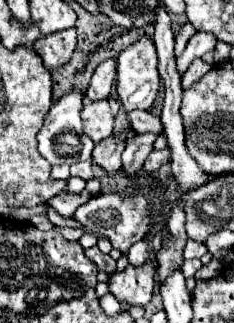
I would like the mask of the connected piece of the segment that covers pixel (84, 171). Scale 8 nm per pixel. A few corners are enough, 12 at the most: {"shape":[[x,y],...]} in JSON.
{"shape":[[92,161],[72,165],[70,173],[85,181],[94,177]]}

